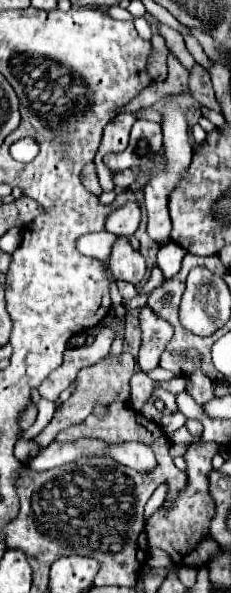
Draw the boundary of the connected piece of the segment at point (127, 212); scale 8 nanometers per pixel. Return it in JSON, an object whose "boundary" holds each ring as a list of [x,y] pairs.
{"boundary":[[[128,202],[122,208],[116,208],[106,216],[104,230],[116,236],[132,236],[138,224],[140,224],[140,208],[136,202]]]}

